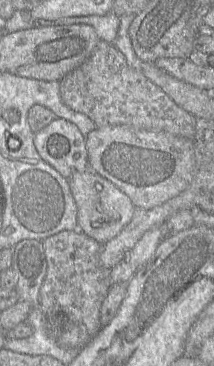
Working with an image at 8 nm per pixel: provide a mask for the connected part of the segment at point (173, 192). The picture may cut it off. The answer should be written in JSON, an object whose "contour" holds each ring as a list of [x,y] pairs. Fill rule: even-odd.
{"contour":[[[130,126],[95,127],[85,138],[88,167],[125,193],[134,207],[151,209],[183,192],[196,173],[194,140]]]}

